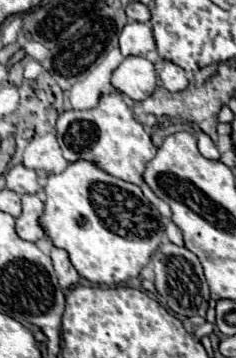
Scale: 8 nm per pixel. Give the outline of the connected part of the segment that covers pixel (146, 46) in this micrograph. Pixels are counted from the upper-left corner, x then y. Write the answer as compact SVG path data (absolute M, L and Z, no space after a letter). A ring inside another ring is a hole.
M129 22L119 36L119 46L123 56L145 56L155 50L155 38L151 36L151 28L147 24Z

